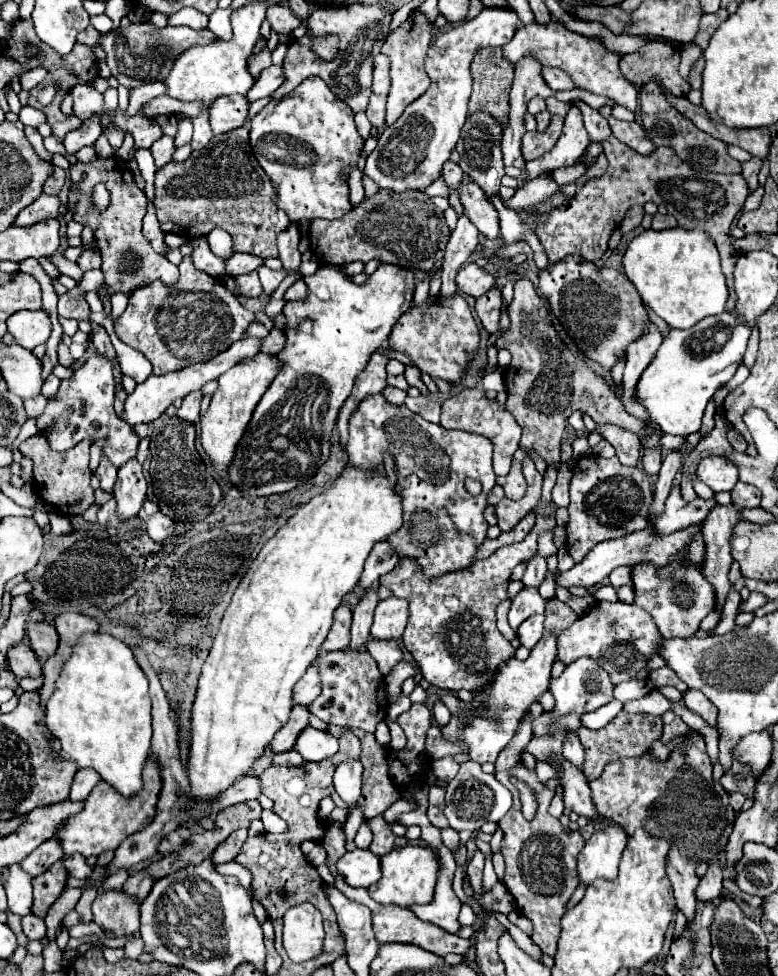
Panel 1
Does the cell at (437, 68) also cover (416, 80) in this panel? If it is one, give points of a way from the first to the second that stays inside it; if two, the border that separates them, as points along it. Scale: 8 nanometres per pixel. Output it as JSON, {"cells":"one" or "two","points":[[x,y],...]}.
{"cells":"two","points":[[385,125],[394,124],[406,109],[406,106],[412,104],[416,98],[422,96],[430,87],[431,77],[427,75],[425,59],[435,36]]}

